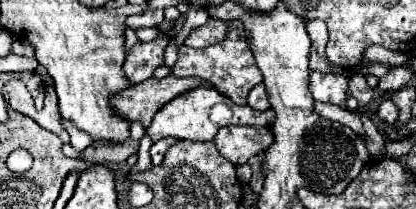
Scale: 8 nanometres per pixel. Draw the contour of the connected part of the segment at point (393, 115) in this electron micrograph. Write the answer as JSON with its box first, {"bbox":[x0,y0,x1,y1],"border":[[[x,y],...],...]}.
{"bbox":[378,100,398,124],"border":[[[384,100],[378,108],[378,118],[384,122],[384,124],[394,124],[394,120],[398,118],[398,108],[392,100]]]}

